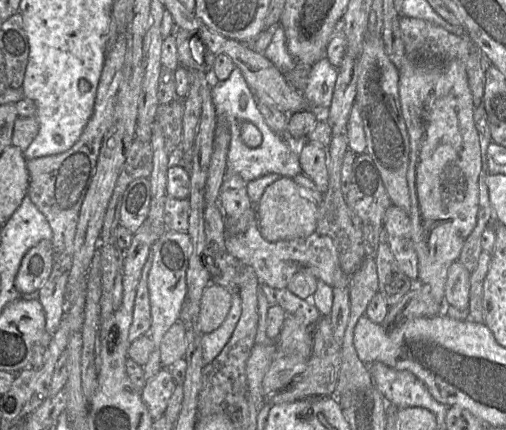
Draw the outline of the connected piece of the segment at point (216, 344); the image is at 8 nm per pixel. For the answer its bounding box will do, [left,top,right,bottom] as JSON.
[203,289,242,363]

